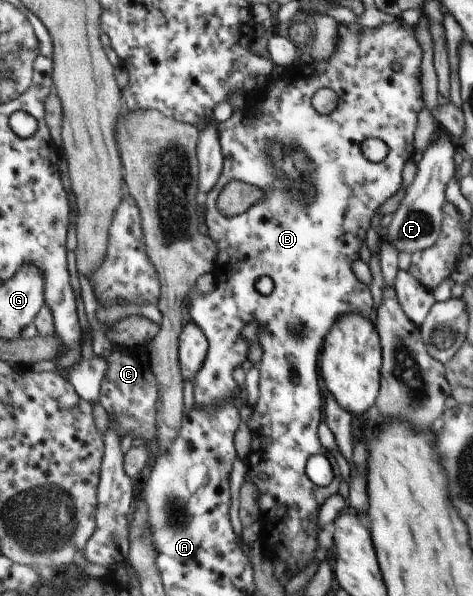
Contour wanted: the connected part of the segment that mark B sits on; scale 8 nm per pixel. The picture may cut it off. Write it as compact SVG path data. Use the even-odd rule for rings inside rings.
M397 17L391 23L382 23L381 26L376 28L362 27L362 25L353 22L340 23L337 25L336 31L338 31L338 39L336 39L336 45L334 45L332 55L330 55L326 61L316 61L312 59L308 64L300 63L288 68L283 68L283 71L278 73L276 77L274 75L269 77L268 81L266 81L266 87L255 92L255 95L249 99L243 111L241 109L232 110L231 116L228 117L228 119L216 124L219 147L223 154L223 167L218 181L212 186L212 189L208 191L205 202L203 203L205 230L208 231L208 235L211 236L211 239L215 240L219 254L214 264L213 273L215 284L214 289L204 295L202 295L202 293L196 293L194 288L192 288L186 294L185 306L191 321L194 321L194 323L200 327L200 331L203 331L204 337L206 337L208 343L204 361L200 369L196 371L196 375L194 375L194 409L202 409L202 407L208 407L209 405L214 407L214 405L224 403L224 399L230 399L230 389L232 389L232 387L228 387L228 371L232 371L232 369L236 367L236 331L240 331L248 321L258 321L258 329L260 329L260 343L258 344L258 348L261 349L262 355L259 363L258 399L256 399L256 403L251 406L252 412L250 413L249 419L246 421L252 438L250 439L251 454L249 454L248 459L245 460L245 467L247 468L245 477L248 477L248 479L256 485L256 491L258 491L258 495L256 495L258 509L260 509L258 519L260 519L262 525L264 525L264 535L261 537L261 543L263 544L265 552L262 553L262 555L265 556L264 559L268 560L274 558L280 559L280 561L284 563L285 571L293 574L302 571L308 563L316 563L316 565L319 565L319 563L322 563L322 561L326 559L326 549L316 543L316 535L318 535L318 532L321 530L320 527L316 525L316 519L321 504L329 496L336 494L338 484L341 480L338 465L336 465L334 457L332 457L332 454L326 451L326 449L322 449L322 445L318 443L318 437L316 437L316 425L320 423L320 405L322 405L322 397L320 397L320 391L318 391L316 353L320 351L320 347L323 347L322 341L327 337L328 331L331 331L332 323L336 322L338 315L348 315L348 313L356 313L356 315L362 315L362 317L368 317L368 315L374 317L376 315L376 299L372 299L372 287L368 287L368 283L361 283L360 279L356 279L356 271L352 271L352 262L360 260L360 248L366 246L365 239L368 239L368 231L374 229L372 227L372 219L376 219L376 214L380 214L378 213L380 207L383 206L383 203L386 202L391 195L396 194L402 189L404 185L403 166L406 165L407 161L411 159L413 155L412 143L414 131L416 131L416 117L418 117L418 113L420 113L423 106L419 81L422 51L420 51L420 43L416 41L416 35L414 35L414 29L412 29L412 27L403 24L401 19ZM394 63L400 65L400 71L392 71L392 65L394 65ZM321 87L329 87L337 95L337 104L328 115L318 114L310 105L310 95ZM372 137L382 139L382 141L386 143L386 147L388 147L388 155L386 155L380 163L370 163L370 161L362 155L360 149L362 141ZM229 180L238 180L242 183L252 185L252 187L258 187L258 189L264 193L264 199L258 201L258 203L254 203L254 205L250 205L250 207L240 215L224 217L224 215L218 213L215 201L220 190ZM228 262L236 263L234 270L223 269L223 264ZM264 275L269 277L273 283L271 292L265 296L258 293L254 287L256 280ZM292 315L296 315L298 321L300 321L300 329L294 331L294 333L290 331L290 329L294 327ZM316 454L326 457L328 463L330 463L333 477L332 481L330 481L327 486L316 486L306 477L304 471L306 461L308 461L309 457Z

